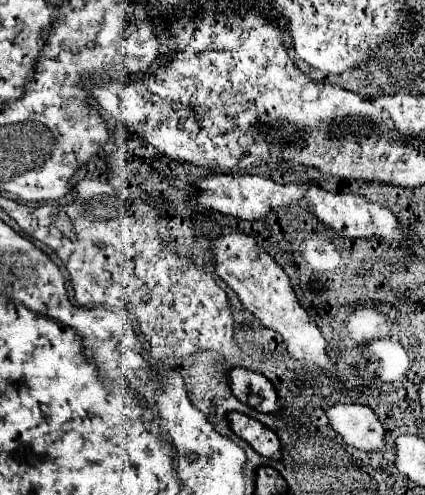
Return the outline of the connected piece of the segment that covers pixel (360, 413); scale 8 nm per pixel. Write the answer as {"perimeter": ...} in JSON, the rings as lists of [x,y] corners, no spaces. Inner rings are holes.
{"perimeter":[[[334,404],[326,410],[330,426],[342,440],[358,450],[374,452],[384,448],[384,428],[378,416],[362,404]]]}

